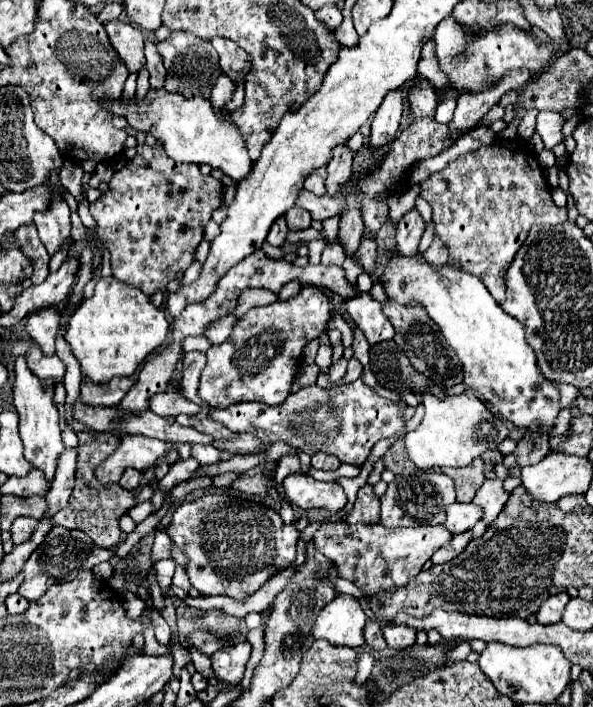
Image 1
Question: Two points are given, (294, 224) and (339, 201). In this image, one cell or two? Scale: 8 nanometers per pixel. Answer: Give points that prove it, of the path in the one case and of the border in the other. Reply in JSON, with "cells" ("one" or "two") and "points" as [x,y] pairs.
{"cells":"two","points":[[295,205],[300,206],[303,210],[306,210],[311,215],[312,219]]}

